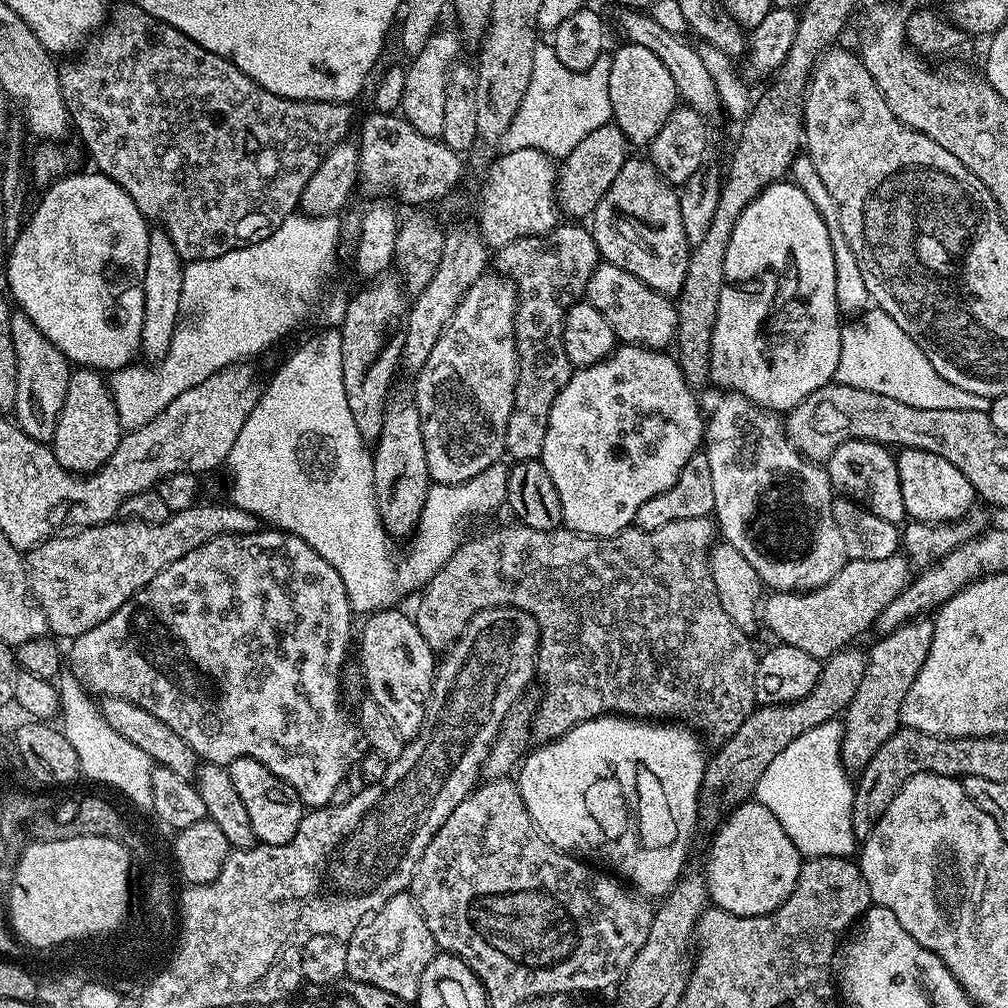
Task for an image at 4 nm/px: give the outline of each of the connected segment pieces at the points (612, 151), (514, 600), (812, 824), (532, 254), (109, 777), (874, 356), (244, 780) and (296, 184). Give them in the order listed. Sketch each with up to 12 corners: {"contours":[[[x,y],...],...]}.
{"contours":[[[615,122],[574,146],[556,173],[556,203],[591,217],[629,159]],[[709,517],[496,528],[419,593],[451,648],[538,622],[531,739],[599,716],[719,746],[758,707]],[[839,719],[778,754],[755,799],[801,857],[852,858]],[[560,222],[499,248],[516,285],[518,374],[504,443],[540,458],[574,371],[566,310],[602,260]],[[72,671],[59,715],[80,776],[154,806],[154,765],[110,726]],[[881,308],[841,327],[835,383],[922,410],[989,412]],[[254,758],[227,765],[257,841],[282,846],[306,811]],[[130,2],[59,65],[186,262],[270,238],[351,107]]]}

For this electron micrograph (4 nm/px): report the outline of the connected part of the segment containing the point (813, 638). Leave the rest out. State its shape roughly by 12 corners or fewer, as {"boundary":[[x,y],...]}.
{"boundary":[[907,555],[849,560],[812,592],[769,591],[762,624],[818,661],[914,579]]}

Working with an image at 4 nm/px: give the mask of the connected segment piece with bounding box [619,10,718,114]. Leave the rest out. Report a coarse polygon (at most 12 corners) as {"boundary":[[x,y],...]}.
{"boundary":[[640,10],[619,13],[623,39],[646,46],[687,107],[718,108],[699,51]]}

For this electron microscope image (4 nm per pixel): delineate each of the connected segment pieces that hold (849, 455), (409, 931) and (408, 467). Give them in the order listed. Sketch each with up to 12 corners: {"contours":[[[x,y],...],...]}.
{"contours":[[[842,442],[826,462],[833,489],[900,526],[896,456]],[[408,890],[354,930],[351,979],[418,998],[438,954]],[[393,395],[374,442],[384,529],[411,537],[430,487],[420,415]]]}

